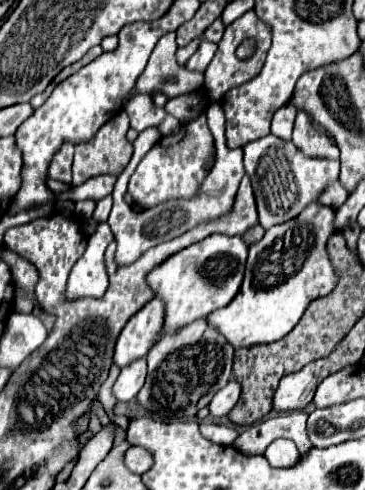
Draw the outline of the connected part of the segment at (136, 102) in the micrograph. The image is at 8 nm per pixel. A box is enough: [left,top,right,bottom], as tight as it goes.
[125,94,179,136]

